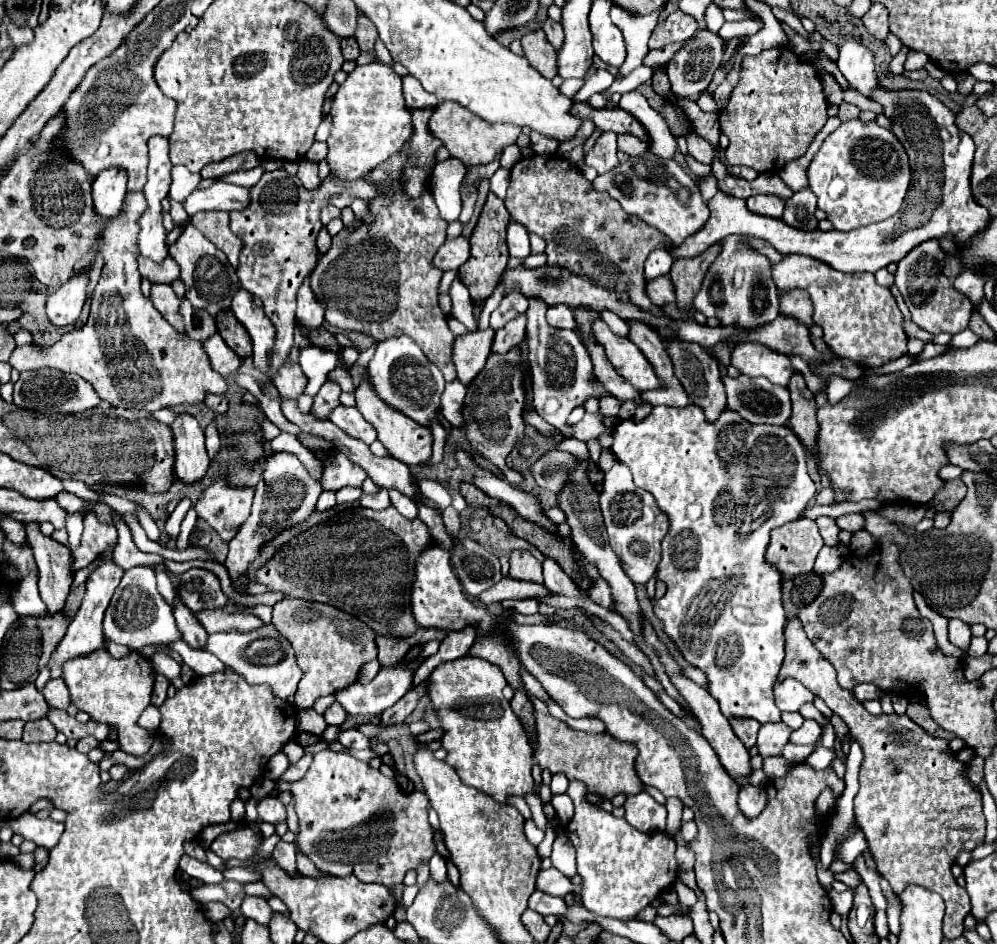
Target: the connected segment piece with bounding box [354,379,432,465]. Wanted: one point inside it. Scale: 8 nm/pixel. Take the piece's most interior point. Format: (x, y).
(405, 440)

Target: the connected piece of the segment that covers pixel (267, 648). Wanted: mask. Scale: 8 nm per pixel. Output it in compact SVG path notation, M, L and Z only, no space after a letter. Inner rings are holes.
M272 623L262 625L256 631L248 631L248 633L240 633L240 631L214 633L208 637L206 651L214 653L226 667L234 669L248 683L266 683L272 687L276 697L292 703L294 693L296 693L296 685L302 679L302 671L296 663L296 655L292 651L292 645L288 641L280 641L280 643L270 645L270 639L284 639Z

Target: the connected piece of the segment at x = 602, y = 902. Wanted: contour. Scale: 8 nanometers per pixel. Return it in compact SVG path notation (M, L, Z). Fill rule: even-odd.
M572 781L568 787L568 795L576 807L576 813L568 823L568 837L576 849L578 875L582 877L580 901L596 915L630 921L634 919L634 913L648 907L658 893L664 891L664 885L672 885L676 881L676 841L664 832L655 832L654 835L638 831L624 818L618 819L612 813L586 803L586 793L584 783L580 781ZM608 885L610 895L606 895Z

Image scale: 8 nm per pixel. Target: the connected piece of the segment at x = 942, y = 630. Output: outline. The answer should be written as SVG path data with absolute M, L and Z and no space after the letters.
M914 591L914 601L916 601L920 615L930 619L930 623L934 625L934 635L936 635L936 641L940 643L940 649L944 649L946 655L956 655L958 659L966 659L966 653L948 641L948 619L938 615L936 611L932 611L918 591Z

